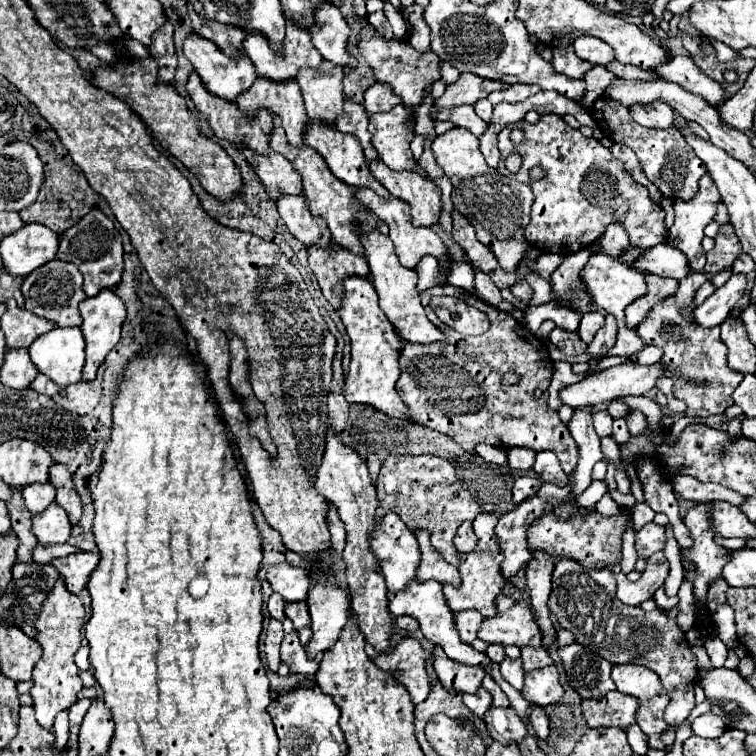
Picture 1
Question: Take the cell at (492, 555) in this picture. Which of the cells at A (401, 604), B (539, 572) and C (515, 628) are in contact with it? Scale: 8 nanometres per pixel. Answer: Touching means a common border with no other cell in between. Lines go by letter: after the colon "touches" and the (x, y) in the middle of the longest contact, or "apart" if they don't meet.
A: touches (445, 599)
B: apart
C: touches (494, 601)

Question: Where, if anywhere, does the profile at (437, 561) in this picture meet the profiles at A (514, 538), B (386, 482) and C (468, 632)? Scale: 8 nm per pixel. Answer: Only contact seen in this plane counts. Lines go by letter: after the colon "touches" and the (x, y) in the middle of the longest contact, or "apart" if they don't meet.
A: apart
B: touches (433, 547)
C: apart

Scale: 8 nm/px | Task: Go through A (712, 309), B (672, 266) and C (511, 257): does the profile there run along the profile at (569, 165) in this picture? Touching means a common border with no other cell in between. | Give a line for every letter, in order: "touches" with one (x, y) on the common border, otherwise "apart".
A: apart
B: touches (653, 245)
C: touches (532, 202)

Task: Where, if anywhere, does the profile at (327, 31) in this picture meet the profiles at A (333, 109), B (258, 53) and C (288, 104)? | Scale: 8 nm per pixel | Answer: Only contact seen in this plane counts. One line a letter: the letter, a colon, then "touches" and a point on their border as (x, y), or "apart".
A: touches (333, 64)
B: touches (315, 45)
C: apart

